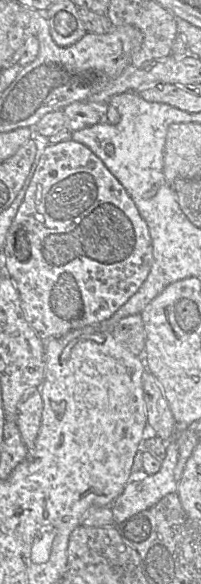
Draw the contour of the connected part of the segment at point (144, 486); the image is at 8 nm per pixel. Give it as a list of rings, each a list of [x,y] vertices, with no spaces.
[[[174,438],[166,442],[166,456],[160,470],[139,480],[130,480],[123,492],[109,505],[116,524],[147,510],[164,496],[176,493],[178,482],[174,478],[178,446]]]

